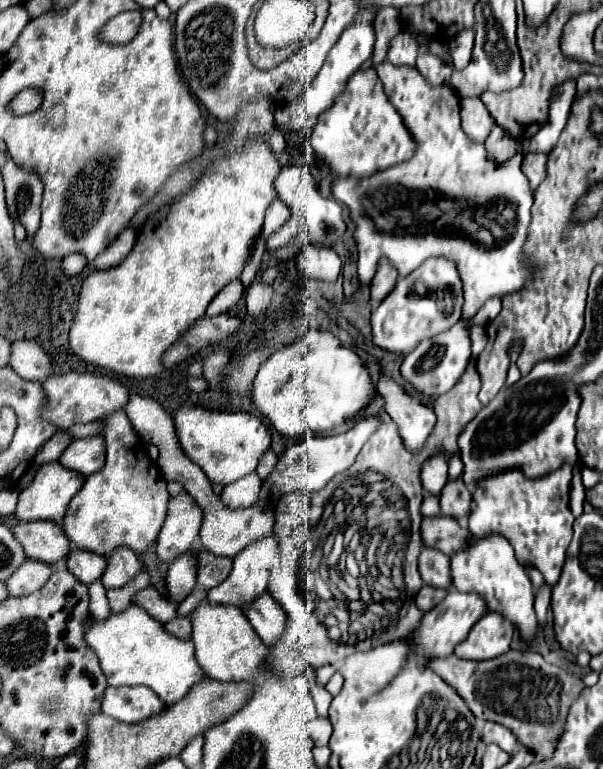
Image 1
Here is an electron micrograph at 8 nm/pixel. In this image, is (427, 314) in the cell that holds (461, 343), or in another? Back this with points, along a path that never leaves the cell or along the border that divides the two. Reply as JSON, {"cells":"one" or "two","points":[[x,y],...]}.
{"cells":"two","points":[[406,356],[410,351],[414,350],[414,347],[417,347],[421,340],[436,336],[438,333],[452,328],[462,319]]}

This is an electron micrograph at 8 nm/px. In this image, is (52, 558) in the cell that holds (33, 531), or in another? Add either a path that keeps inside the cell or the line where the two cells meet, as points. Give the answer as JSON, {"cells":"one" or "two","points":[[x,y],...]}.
{"cells":"one","points":[[47,536]]}

